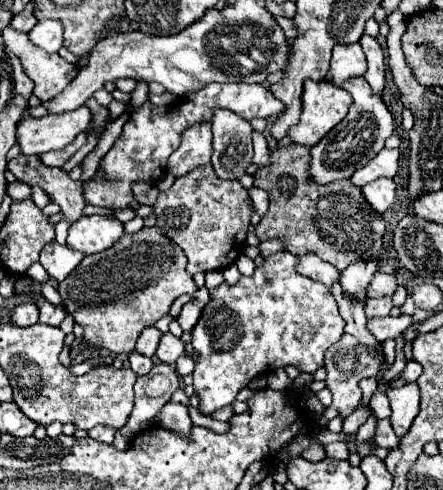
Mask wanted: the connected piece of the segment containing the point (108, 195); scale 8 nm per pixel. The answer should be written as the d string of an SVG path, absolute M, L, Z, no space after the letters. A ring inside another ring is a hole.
M260 83L248 85L204 85L196 93L188 93L180 103L168 107L156 107L152 103L144 103L138 111L132 113L130 121L124 125L122 135L116 139L112 149L102 157L102 167L106 171L108 182L105 184L88 181L86 185L86 201L90 205L126 209L134 200L132 184L134 181L146 181L154 185L168 167L168 157L178 149L182 141L182 133L198 123L210 123L216 109L228 109L238 117L252 121L256 117L276 117L282 115L288 107L274 97L272 91L264 89Z

